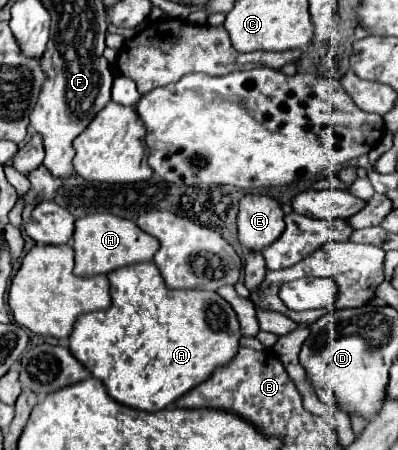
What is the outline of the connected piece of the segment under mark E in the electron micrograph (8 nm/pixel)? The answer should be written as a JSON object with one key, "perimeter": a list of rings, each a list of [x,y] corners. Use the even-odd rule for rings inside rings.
{"perimeter":[[[248,193],[238,203],[238,237],[246,251],[262,251],[284,231],[284,211],[278,199]]]}

